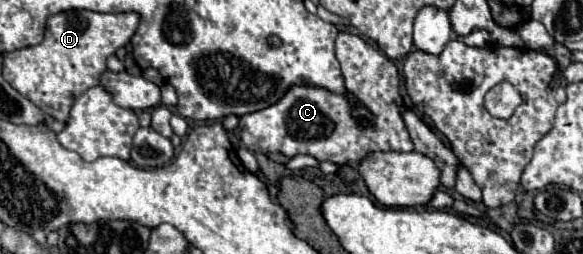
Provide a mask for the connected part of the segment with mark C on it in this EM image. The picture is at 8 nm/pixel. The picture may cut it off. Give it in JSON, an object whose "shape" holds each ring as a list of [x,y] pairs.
{"shape":[[[339,32],[337,60],[341,60],[341,72],[347,90],[351,90],[357,100],[369,108],[375,116],[371,128],[361,128],[351,116],[351,106],[345,96],[333,94],[325,88],[313,86],[293,86],[281,102],[239,118],[239,138],[251,152],[281,152],[287,158],[297,154],[309,154],[317,160],[327,160],[337,166],[357,164],[367,152],[393,150],[411,152],[413,142],[401,120],[403,100],[399,96],[399,72],[395,64],[375,50],[371,44],[361,40],[357,34]]]}

